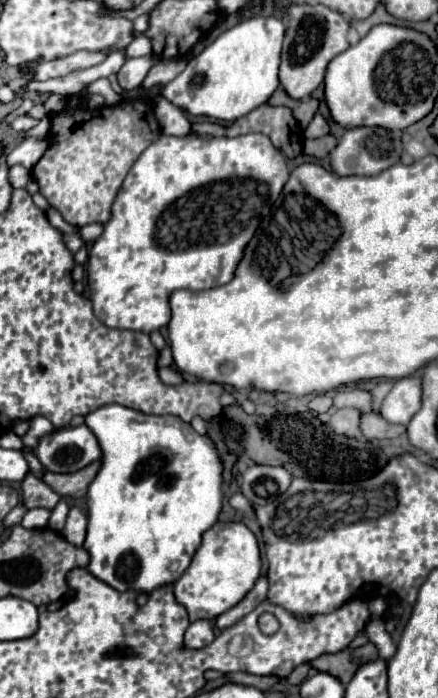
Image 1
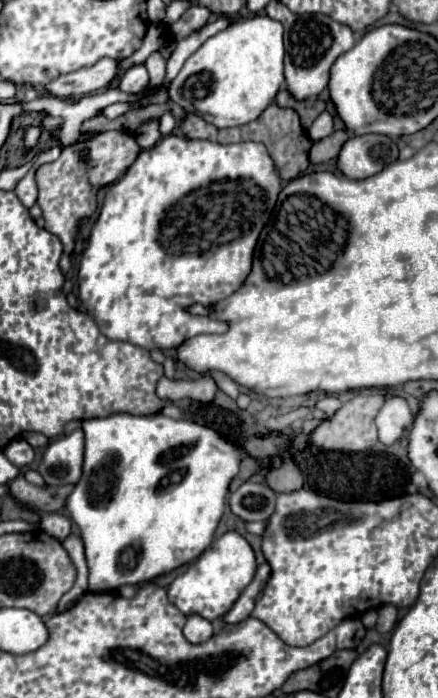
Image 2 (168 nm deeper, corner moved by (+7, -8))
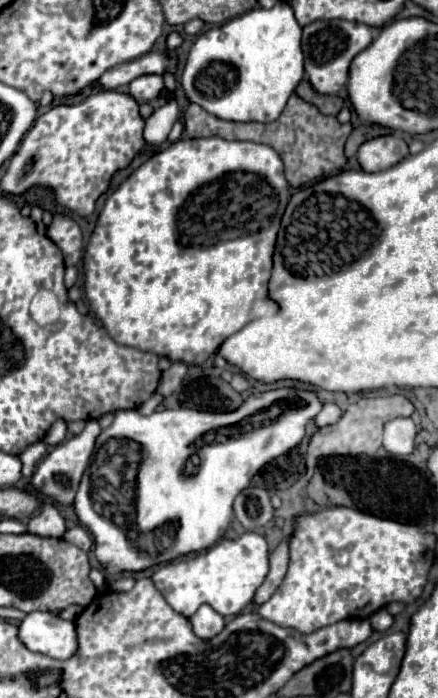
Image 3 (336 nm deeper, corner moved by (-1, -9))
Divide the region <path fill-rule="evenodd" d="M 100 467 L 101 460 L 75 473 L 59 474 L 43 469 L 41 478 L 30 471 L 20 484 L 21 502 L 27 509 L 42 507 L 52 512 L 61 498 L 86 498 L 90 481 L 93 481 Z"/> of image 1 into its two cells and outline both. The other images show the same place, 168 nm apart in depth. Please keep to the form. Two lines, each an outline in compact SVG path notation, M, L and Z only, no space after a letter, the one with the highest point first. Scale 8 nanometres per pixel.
M101 460L95 461L75 473L59 474L43 469L41 481L62 498L86 498L90 481L93 481L101 467Z
M32 471L25 475L20 485L21 502L27 509L42 507L52 512L62 498L58 496L58 493L54 493L46 483L43 483L41 478L36 477Z

